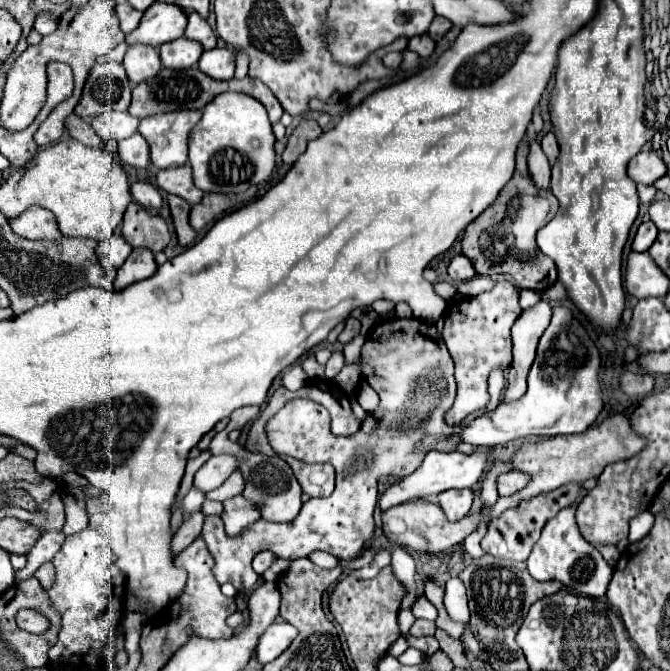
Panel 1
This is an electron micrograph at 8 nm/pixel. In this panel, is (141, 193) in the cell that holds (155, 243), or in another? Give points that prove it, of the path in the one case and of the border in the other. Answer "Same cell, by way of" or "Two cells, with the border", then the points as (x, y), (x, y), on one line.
Two cells, with the border (133, 200), (136, 203), (138, 203), (138, 205), (142, 205), (142, 207), (145, 207), (147, 210), (158, 212)

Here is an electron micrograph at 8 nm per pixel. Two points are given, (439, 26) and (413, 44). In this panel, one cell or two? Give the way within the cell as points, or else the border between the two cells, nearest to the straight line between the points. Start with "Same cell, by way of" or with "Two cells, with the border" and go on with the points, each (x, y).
Two cells, with the border (428, 32), (430, 34), (430, 37), (432, 37), (432, 39), (434, 39), (435, 42), (437, 42)

